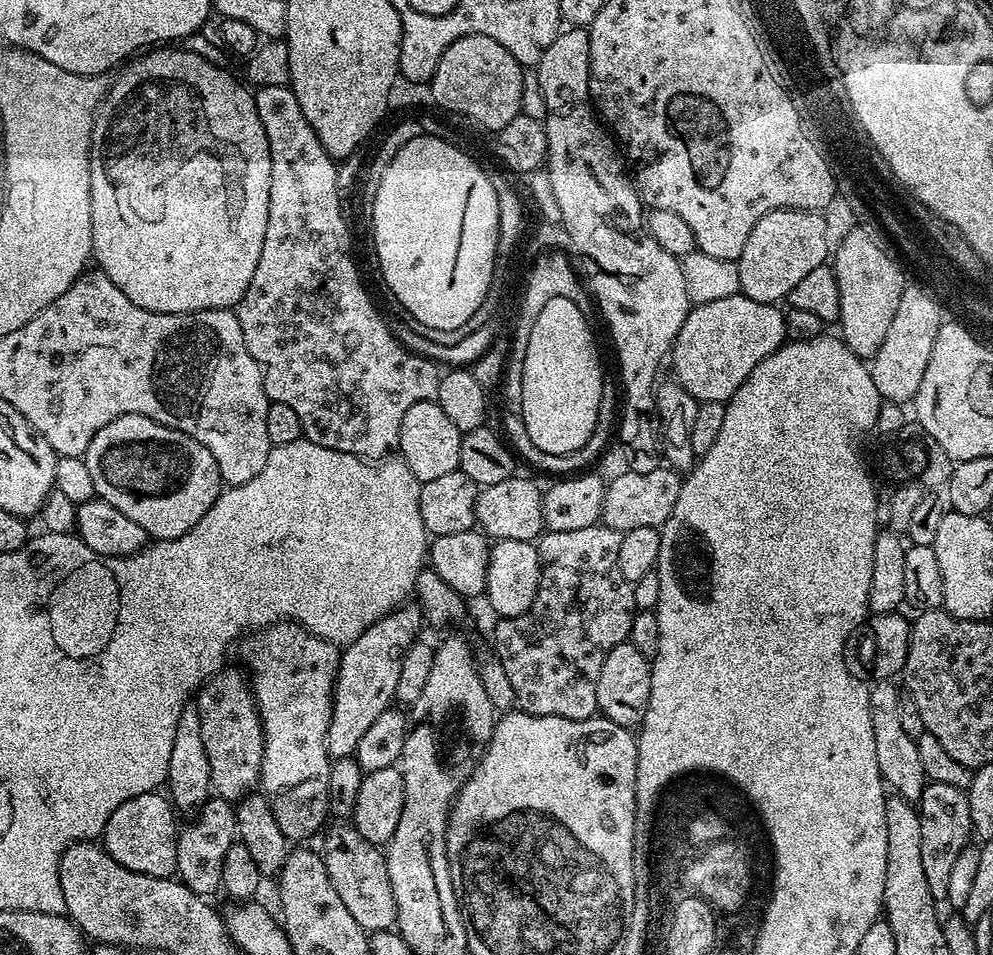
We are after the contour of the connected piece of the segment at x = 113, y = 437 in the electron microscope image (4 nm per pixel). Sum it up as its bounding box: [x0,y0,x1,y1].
[82,416,222,541]

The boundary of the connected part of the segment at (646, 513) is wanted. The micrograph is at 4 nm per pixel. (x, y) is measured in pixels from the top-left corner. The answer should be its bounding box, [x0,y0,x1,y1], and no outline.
[600,466,681,534]

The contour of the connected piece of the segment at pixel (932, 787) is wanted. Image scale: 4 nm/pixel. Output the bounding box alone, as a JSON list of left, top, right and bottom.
[918,782,973,902]

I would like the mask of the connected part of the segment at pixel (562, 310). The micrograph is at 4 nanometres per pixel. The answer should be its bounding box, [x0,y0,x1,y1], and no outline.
[518,298,605,454]

